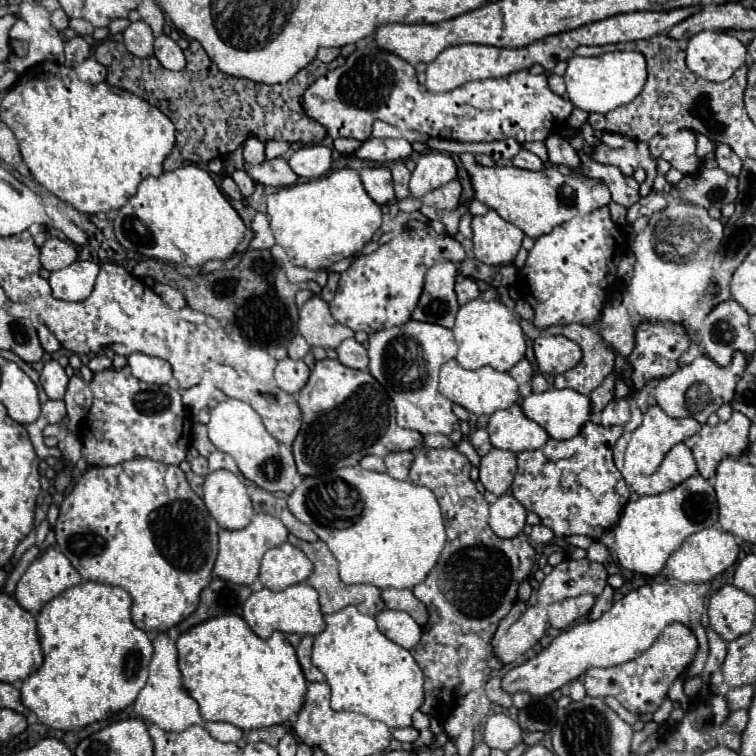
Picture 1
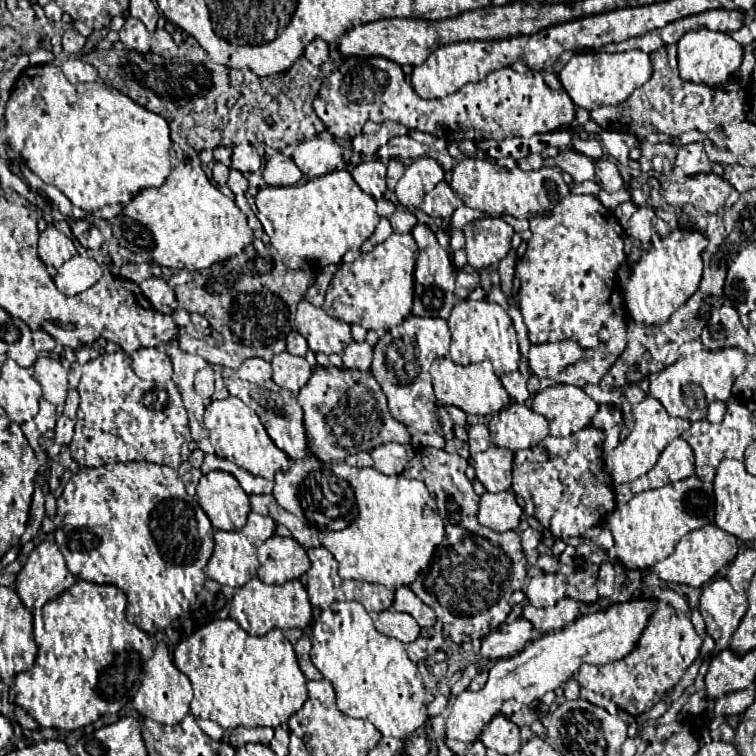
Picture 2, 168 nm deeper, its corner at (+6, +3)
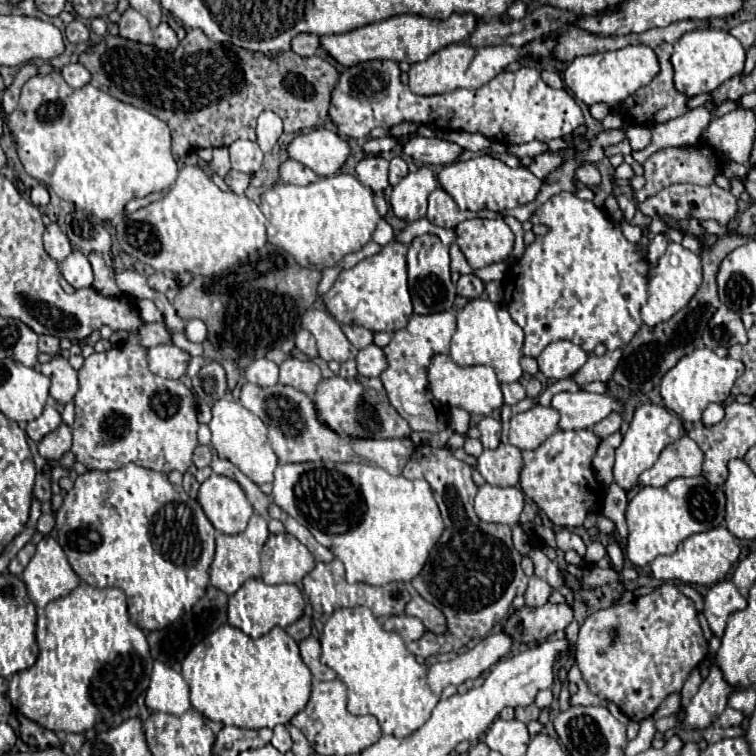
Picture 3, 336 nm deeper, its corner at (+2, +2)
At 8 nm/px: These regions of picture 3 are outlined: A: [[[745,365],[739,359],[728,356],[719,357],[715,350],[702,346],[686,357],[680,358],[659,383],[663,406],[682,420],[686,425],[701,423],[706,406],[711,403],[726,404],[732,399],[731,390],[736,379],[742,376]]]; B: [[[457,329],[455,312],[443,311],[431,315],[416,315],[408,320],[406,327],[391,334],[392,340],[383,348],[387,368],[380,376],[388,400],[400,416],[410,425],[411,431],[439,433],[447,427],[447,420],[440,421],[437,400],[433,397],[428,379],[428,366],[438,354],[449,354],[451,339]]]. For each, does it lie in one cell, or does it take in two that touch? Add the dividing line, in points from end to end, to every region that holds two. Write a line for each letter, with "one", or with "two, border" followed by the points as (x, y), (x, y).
A: one
B: one

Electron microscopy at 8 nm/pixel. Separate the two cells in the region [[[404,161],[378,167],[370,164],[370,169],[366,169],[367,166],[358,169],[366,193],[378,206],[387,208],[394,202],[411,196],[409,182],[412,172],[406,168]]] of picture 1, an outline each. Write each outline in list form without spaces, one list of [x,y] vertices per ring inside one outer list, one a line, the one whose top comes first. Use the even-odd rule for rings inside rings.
[[[395,161],[390,165],[396,202],[411,196],[409,182],[412,172],[406,168],[404,161]]]
[[[370,164],[368,167],[370,169],[366,169],[367,166],[358,169],[364,189],[374,203],[387,208],[396,202],[390,165],[375,167]]]

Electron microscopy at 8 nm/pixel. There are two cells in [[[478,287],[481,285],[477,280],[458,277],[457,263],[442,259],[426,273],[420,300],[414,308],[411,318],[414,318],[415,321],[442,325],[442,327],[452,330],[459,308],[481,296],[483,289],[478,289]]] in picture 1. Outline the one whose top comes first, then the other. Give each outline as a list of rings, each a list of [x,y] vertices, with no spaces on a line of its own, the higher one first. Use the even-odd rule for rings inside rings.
[[[442,259],[433,265],[426,273],[420,300],[411,318],[452,330],[461,307],[455,295],[457,278],[457,263]]]
[[[457,278],[455,283],[455,295],[459,305],[465,305],[473,299],[478,299],[481,296],[483,289],[478,289],[481,287],[477,280],[469,278]]]

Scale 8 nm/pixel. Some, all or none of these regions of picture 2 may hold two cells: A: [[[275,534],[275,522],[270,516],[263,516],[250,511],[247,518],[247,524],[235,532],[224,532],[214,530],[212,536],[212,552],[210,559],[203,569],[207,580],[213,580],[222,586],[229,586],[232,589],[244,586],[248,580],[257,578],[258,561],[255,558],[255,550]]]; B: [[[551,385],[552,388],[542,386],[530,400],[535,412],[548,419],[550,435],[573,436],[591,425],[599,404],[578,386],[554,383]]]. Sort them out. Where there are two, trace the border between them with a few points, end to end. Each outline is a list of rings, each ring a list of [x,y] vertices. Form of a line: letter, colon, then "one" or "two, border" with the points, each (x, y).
A: one
B: one

